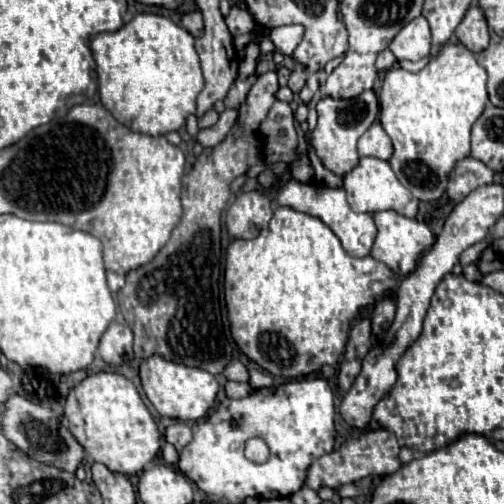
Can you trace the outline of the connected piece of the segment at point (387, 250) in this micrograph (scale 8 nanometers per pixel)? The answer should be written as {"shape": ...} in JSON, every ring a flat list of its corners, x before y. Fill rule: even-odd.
{"shape":[[394,210,376,212,374,222,376,222,376,228,378,228,378,236,376,236,374,246,372,246,372,256,378,262,386,264,398,276,408,276,412,270,416,270,420,256,426,250,430,250,432,244,434,244,434,234,430,232,430,228,424,222,418,222,414,218,406,218,398,212,394,212]]}

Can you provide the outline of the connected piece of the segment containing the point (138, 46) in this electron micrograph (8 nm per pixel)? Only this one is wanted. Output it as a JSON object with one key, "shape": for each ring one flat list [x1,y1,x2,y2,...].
{"shape":[[138,14,116,32,98,34,90,48,96,60,100,100,126,128,148,136,160,136,182,128,186,118,196,112,196,96,204,88,204,78,200,70,200,58,194,48,194,36,182,26,174,24,170,18,160,14]]}

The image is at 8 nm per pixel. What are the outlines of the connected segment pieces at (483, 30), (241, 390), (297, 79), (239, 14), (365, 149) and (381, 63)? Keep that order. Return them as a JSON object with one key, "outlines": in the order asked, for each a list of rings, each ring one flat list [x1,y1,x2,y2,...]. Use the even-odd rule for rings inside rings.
{"outlines":[[[472,6,466,12,464,20,456,28,456,36,474,54,478,54,478,52,488,48,490,32,488,32,488,26,486,26,484,12,478,6]],[[228,382,224,388,226,388,228,398,244,398,244,396,254,392,254,388,250,384,244,384,244,382]],[[296,68,296,70,290,74,288,88,290,88,292,92,300,92,300,90,304,88,304,84,306,84,306,70,302,70,302,68]],[[232,6,228,18,226,18,226,26,230,30,230,34,248,34,254,30,254,20,246,10,240,10,238,6]],[[378,120,358,140,358,152,360,156,374,156,380,160,388,160,392,156,392,142]],[[386,48,378,54,378,60,376,60,376,70,390,70,392,66,396,66,396,56]]]}

